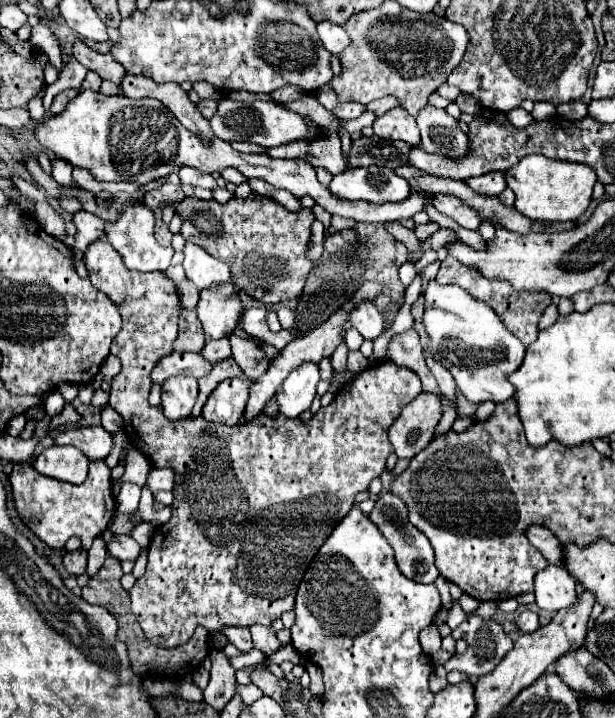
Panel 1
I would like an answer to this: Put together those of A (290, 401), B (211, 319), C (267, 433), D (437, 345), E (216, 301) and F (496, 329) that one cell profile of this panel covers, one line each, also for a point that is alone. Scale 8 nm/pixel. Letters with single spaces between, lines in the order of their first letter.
A
B E
C
D F

